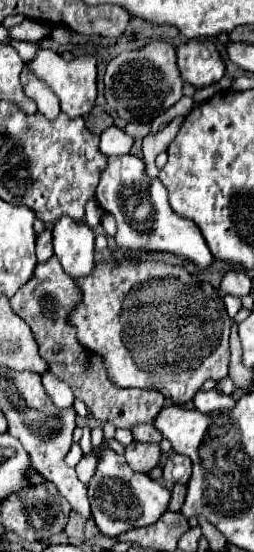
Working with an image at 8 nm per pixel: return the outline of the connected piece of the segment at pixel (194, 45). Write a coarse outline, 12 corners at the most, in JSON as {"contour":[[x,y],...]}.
{"contour":[[210,41],[177,48],[181,78],[205,88],[225,76],[225,64]]}

